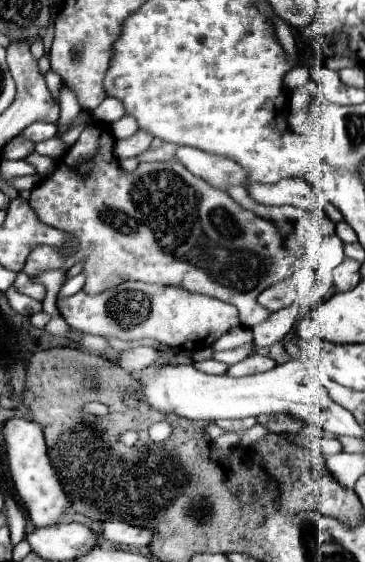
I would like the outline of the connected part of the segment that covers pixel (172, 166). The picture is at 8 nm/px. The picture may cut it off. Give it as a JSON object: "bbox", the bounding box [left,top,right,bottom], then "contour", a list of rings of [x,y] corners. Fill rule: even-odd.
{"bbox":[23,123,345,329],"contour":[[[91,123],[83,129],[75,145],[69,147],[65,157],[61,157],[59,169],[51,175],[51,179],[43,179],[31,189],[29,205],[41,223],[69,231],[79,237],[81,243],[79,251],[71,257],[55,255],[55,251],[47,245],[33,247],[23,265],[23,273],[29,277],[83,263],[83,273],[87,277],[83,291],[87,295],[99,295],[105,289],[117,287],[129,279],[159,285],[181,285],[187,291],[211,295],[235,305],[239,309],[241,325],[249,329],[263,323],[271,315],[257,301],[265,287],[279,279],[289,278],[295,290],[306,290],[307,293],[311,289],[311,280],[315,280],[315,272],[321,270],[321,262],[339,265],[345,258],[344,243],[336,235],[335,223],[321,206],[317,207],[316,199],[315,209],[309,210],[293,205],[263,205],[255,201],[253,208],[243,209],[227,193],[209,187],[209,183],[185,171],[185,167],[181,167],[181,163],[175,159],[139,163],[133,173],[123,171],[115,157],[115,139],[109,133],[109,127],[103,123]]]}

